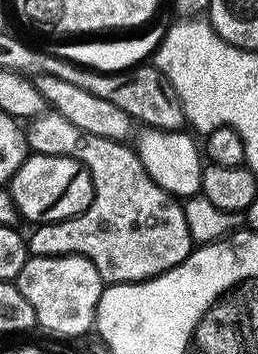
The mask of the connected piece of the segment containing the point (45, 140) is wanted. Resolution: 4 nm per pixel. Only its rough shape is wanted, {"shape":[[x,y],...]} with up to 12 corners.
{"shape":[[66,116],[26,126],[34,154],[83,162],[94,196],[28,253],[77,254],[106,284],[147,282],[194,249],[181,199],[131,145]]}

